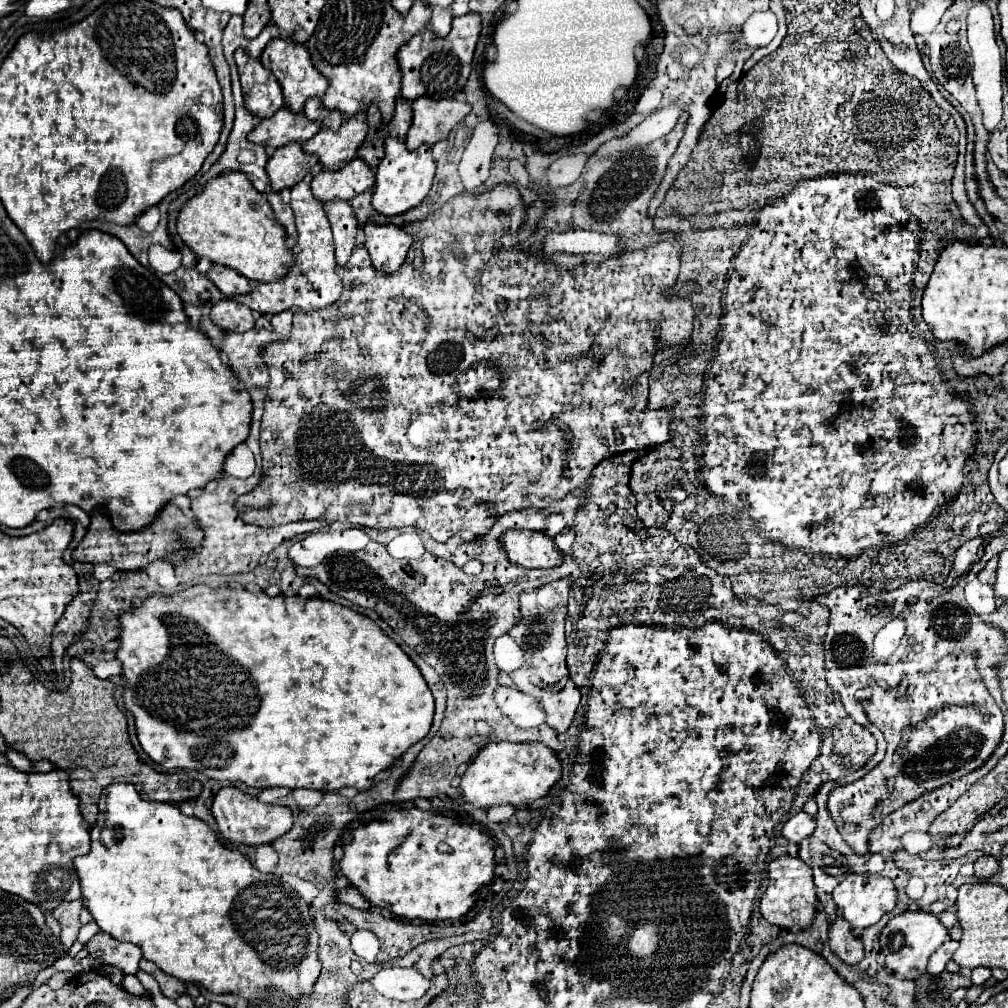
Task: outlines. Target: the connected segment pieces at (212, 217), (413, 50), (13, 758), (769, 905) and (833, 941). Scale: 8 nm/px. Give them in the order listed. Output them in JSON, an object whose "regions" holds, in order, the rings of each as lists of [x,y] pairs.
{"regions":[[[[238,170],[212,178],[200,194],[186,200],[176,228],[184,244],[198,258],[208,258],[214,264],[238,270],[250,280],[278,280],[290,270],[292,260],[290,250],[284,246],[282,226],[274,220],[266,196],[254,190],[248,176]]],[[[464,14],[452,20],[452,30],[444,38],[430,36],[424,28],[410,42],[406,42],[398,52],[398,66],[402,74],[402,98],[416,100],[426,96],[430,100],[454,98],[464,86],[472,70],[472,56],[480,36],[480,14]]],[[[8,750],[6,752],[6,758],[10,760],[10,764],[16,768],[16,770],[32,770],[34,768],[34,762],[24,758],[24,754],[18,754],[16,750]]],[[[782,856],[770,862],[768,878],[770,884],[760,900],[760,914],[764,916],[764,920],[786,930],[808,928],[816,912],[816,890],[812,882],[812,868],[798,856]]],[[[840,916],[830,926],[830,948],[848,966],[858,966],[864,958],[864,946],[860,938],[854,938],[854,934],[850,932],[850,928],[846,928]]]]}

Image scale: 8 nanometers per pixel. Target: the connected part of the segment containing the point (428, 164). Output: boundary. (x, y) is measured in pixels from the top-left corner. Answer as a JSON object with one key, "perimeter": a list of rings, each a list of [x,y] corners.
{"perimeter":[[[386,138],[386,156],[376,168],[372,208],[384,216],[398,216],[416,208],[418,204],[422,204],[426,194],[430,192],[434,172],[436,172],[436,164],[432,160],[428,144],[410,152],[402,140]]]}

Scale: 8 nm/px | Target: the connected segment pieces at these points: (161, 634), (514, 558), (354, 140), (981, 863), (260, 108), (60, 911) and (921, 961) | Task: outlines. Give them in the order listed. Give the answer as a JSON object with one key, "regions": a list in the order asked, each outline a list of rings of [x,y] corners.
{"regions":[[[[192,586],[172,598],[166,598],[166,602],[158,602],[156,606],[148,606],[150,600],[146,600],[146,604],[138,606],[138,608],[132,608],[128,612],[124,612],[120,616],[120,634],[118,634],[118,650],[116,650],[116,660],[122,664],[122,698],[124,698],[124,706],[126,710],[134,716],[136,720],[136,736],[138,736],[138,742],[142,746],[142,750],[156,762],[156,764],[162,764],[166,768],[188,768],[188,770],[200,770],[204,772],[208,778],[212,780],[226,780],[226,782],[242,782],[250,788],[272,788],[272,786],[286,786],[286,788],[312,788],[312,790],[330,790],[330,792],[338,792],[342,786],[354,786],[358,790],[368,790],[372,786],[372,780],[378,772],[390,768],[412,744],[416,744],[418,740],[422,740],[430,726],[432,726],[432,716],[434,716],[434,698],[432,698],[432,692],[430,688],[426,688],[426,682],[422,680],[422,674],[418,672],[416,664],[402,652],[402,648],[392,640],[388,638],[374,620],[370,620],[368,616],[362,616],[358,612],[354,612],[352,608],[346,608],[346,606],[340,606],[340,604],[334,604],[334,602],[328,602],[328,600],[322,600],[322,598],[300,598],[300,596],[284,596],[284,594],[278,594],[278,596],[268,596],[266,592],[248,592],[246,588],[228,588],[228,586],[222,586],[222,588],[210,588],[210,586]]],[[[508,530],[498,538],[500,546],[504,548],[508,560],[516,566],[522,568],[554,568],[558,564],[562,564],[562,554],[560,550],[554,546],[554,540],[548,536],[542,536],[542,532],[530,532],[530,530]]],[[[364,114],[352,116],[336,132],[332,132],[330,128],[322,128],[310,140],[306,140],[302,148],[308,154],[316,154],[324,170],[336,172],[352,158],[356,158],[356,150],[366,138],[366,130],[368,126]]],[[[984,854],[984,856],[980,856],[980,858],[974,862],[974,874],[976,874],[976,878],[986,880],[986,878],[990,878],[994,872],[998,872],[998,860],[996,860],[996,858]]],[[[244,50],[234,52],[234,60],[240,74],[244,106],[252,116],[266,120],[270,114],[282,108],[282,90],[272,72],[260,64],[258,58],[250,58]]],[[[76,900],[76,902],[62,902],[58,908],[52,910],[52,916],[60,922],[62,926],[62,940],[68,944],[68,950],[70,946],[74,944],[76,940],[76,932],[80,930],[80,920],[78,920],[78,914],[82,910],[82,900]]],[[[922,910],[902,912],[902,914],[894,916],[880,932],[880,952],[884,954],[884,964],[892,972],[896,972],[908,980],[916,980],[926,972],[930,954],[942,946],[946,936],[948,936],[948,930],[934,914],[928,914]]]]}

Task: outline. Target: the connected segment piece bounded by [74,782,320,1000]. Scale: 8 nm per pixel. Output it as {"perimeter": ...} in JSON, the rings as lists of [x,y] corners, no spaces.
{"perimeter":[[[114,782],[114,784],[106,786],[106,790],[100,796],[98,808],[100,808],[98,820],[96,820],[94,828],[90,830],[90,838],[92,838],[90,852],[86,856],[76,856],[74,868],[80,878],[82,896],[84,896],[84,900],[88,900],[88,910],[90,910],[92,918],[96,920],[96,924],[100,926],[100,930],[108,932],[116,940],[140,946],[144,958],[154,962],[162,972],[166,972],[182,982],[198,982],[214,994],[238,992],[246,1000],[252,1000],[254,996],[260,996],[260,992],[264,988],[280,988],[288,996],[298,996],[300,992],[306,992],[306,994],[312,992],[314,980],[318,978],[318,972],[320,972],[320,962],[316,958],[314,940],[306,940],[306,932],[310,932],[310,928],[306,928],[306,920],[302,920],[302,924],[290,924],[290,928],[278,928],[278,916],[282,916],[282,908],[286,908],[286,904],[290,904],[290,900],[286,900],[286,892],[282,892],[282,888],[278,888],[278,892],[274,892],[274,874],[258,872],[248,862],[248,858],[244,854],[240,854],[238,850],[224,848],[218,842],[216,834],[200,818],[186,816],[178,810],[178,806],[168,804],[168,802],[142,800],[132,784]]]}

